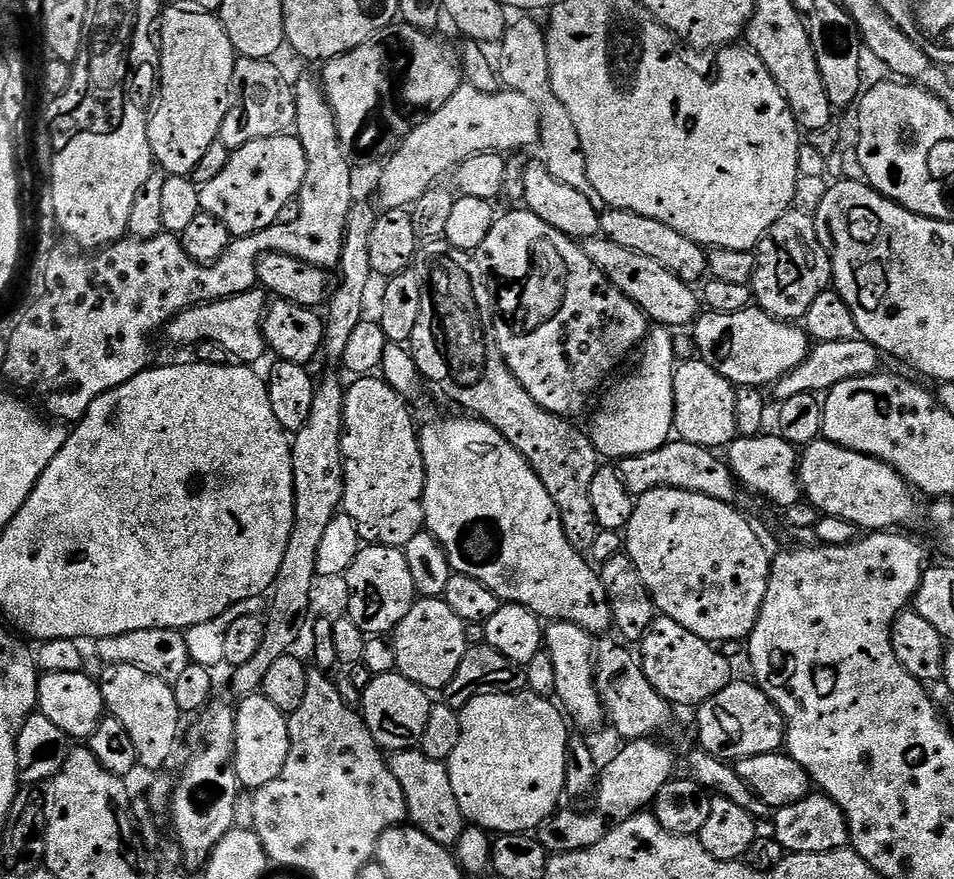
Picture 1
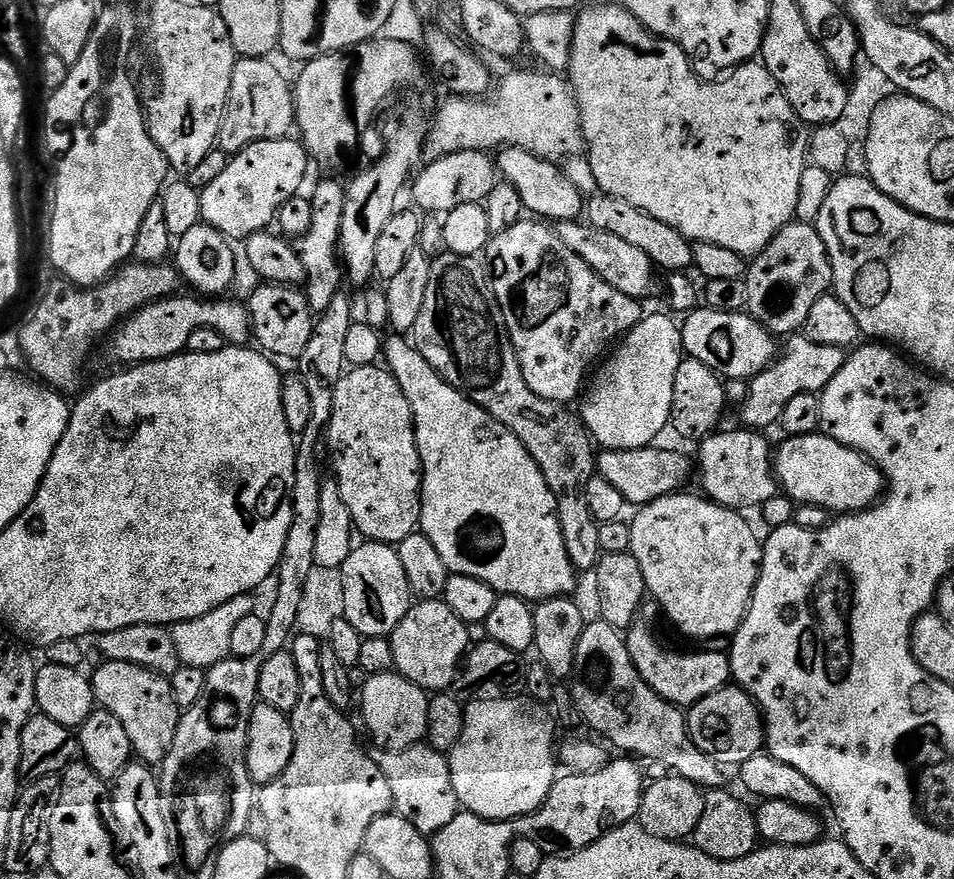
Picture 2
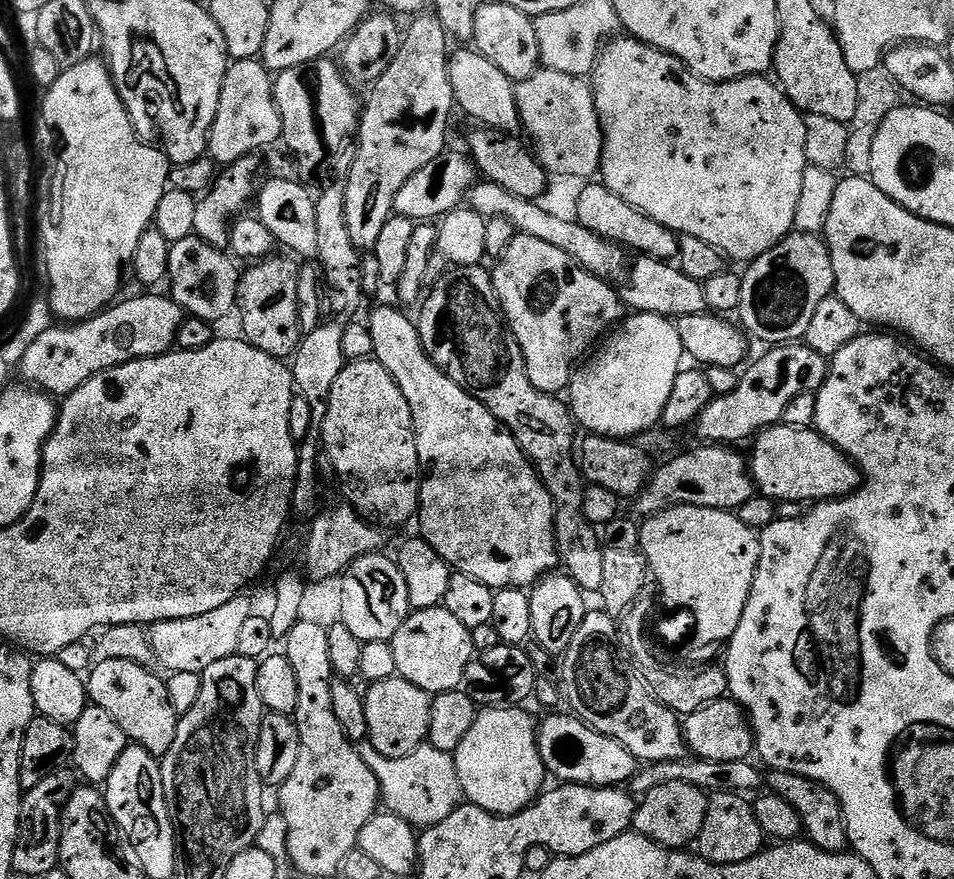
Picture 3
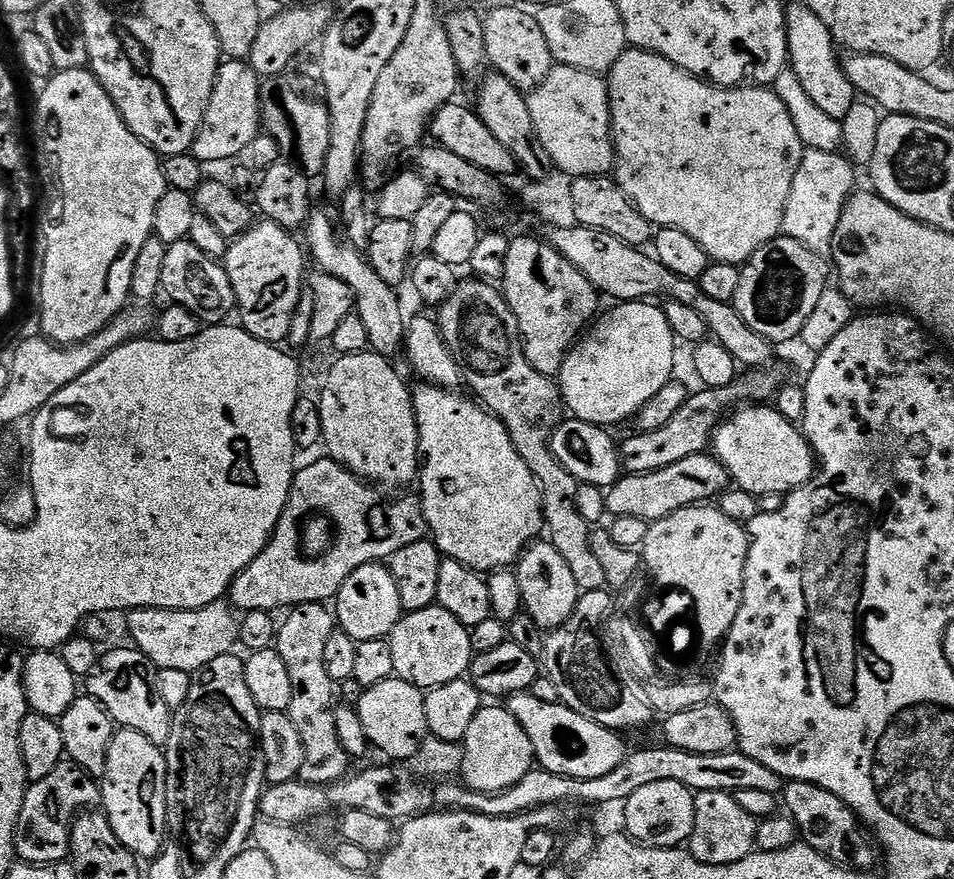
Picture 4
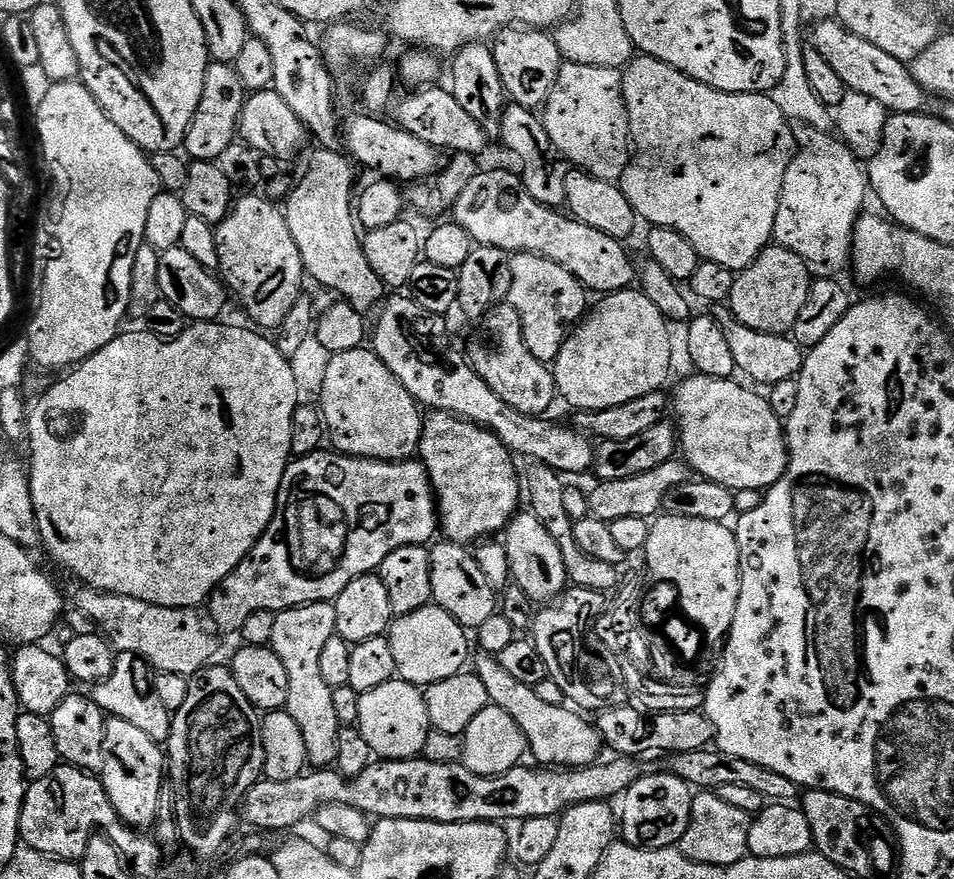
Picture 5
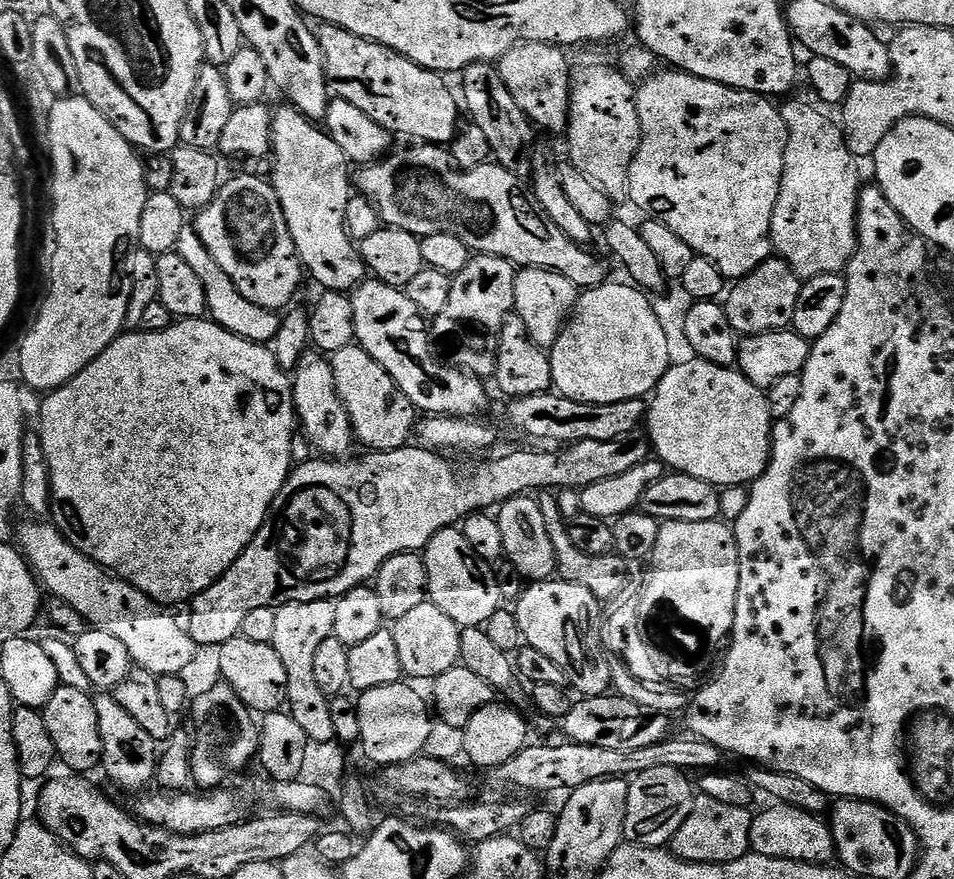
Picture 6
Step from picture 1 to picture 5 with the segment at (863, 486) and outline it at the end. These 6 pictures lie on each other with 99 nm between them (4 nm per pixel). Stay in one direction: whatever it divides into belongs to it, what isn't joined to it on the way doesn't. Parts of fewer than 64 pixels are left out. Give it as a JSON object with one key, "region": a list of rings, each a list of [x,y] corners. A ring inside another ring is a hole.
{"region":[[[692,374],[692,377],[690,377],[689,380],[684,380],[677,386],[676,396],[674,392],[674,412],[676,408],[674,423],[678,429],[678,448],[689,469],[691,469],[697,477],[705,480],[713,480],[715,484],[721,484],[722,486],[731,488],[735,493],[744,490],[752,490],[763,493],[765,490],[773,488],[788,470],[788,441],[786,439],[786,428],[782,421],[778,418],[774,418],[774,410],[770,406],[767,395],[761,394],[761,396],[759,396],[758,393],[751,392],[751,390],[756,390],[753,390],[751,387],[748,387],[749,389],[743,388],[739,382],[741,383],[741,381],[736,378],[723,380],[722,378],[710,378],[709,376]]]}

